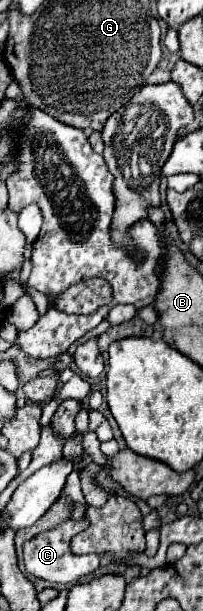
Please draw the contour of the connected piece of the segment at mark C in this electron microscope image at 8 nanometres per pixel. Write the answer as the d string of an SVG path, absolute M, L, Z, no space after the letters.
M67 518L57 528L49 530L49 532L43 532L43 534L37 534L29 542L25 542L25 546L23 546L23 560L25 560L27 572L37 576L37 578L55 582L55 584L67 584L67 582L77 582L79 576L85 576L85 574L91 574L93 570L97 570L99 568L99 558L97 556L95 558L93 556L77 556L77 554L73 554L69 550L71 538L75 534L79 534L81 530L85 530L87 524L89 524L87 518L83 518L83 520Z

